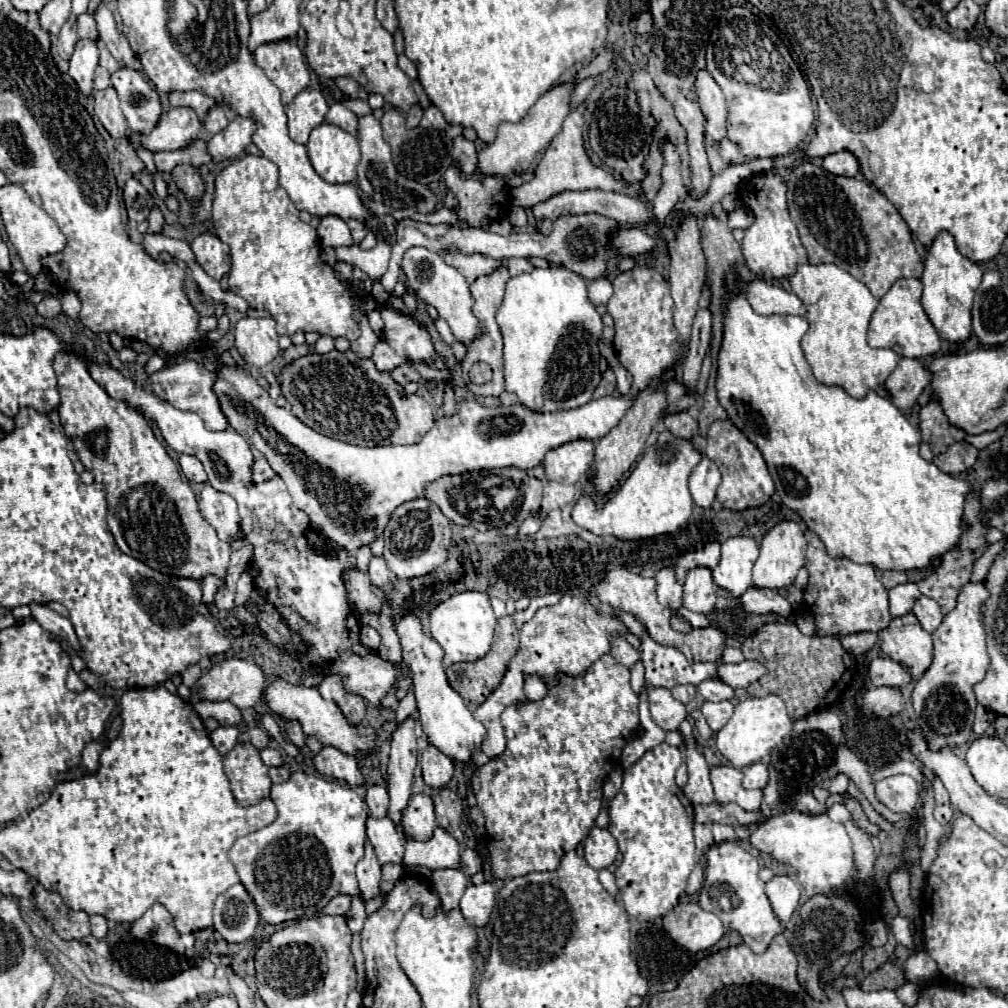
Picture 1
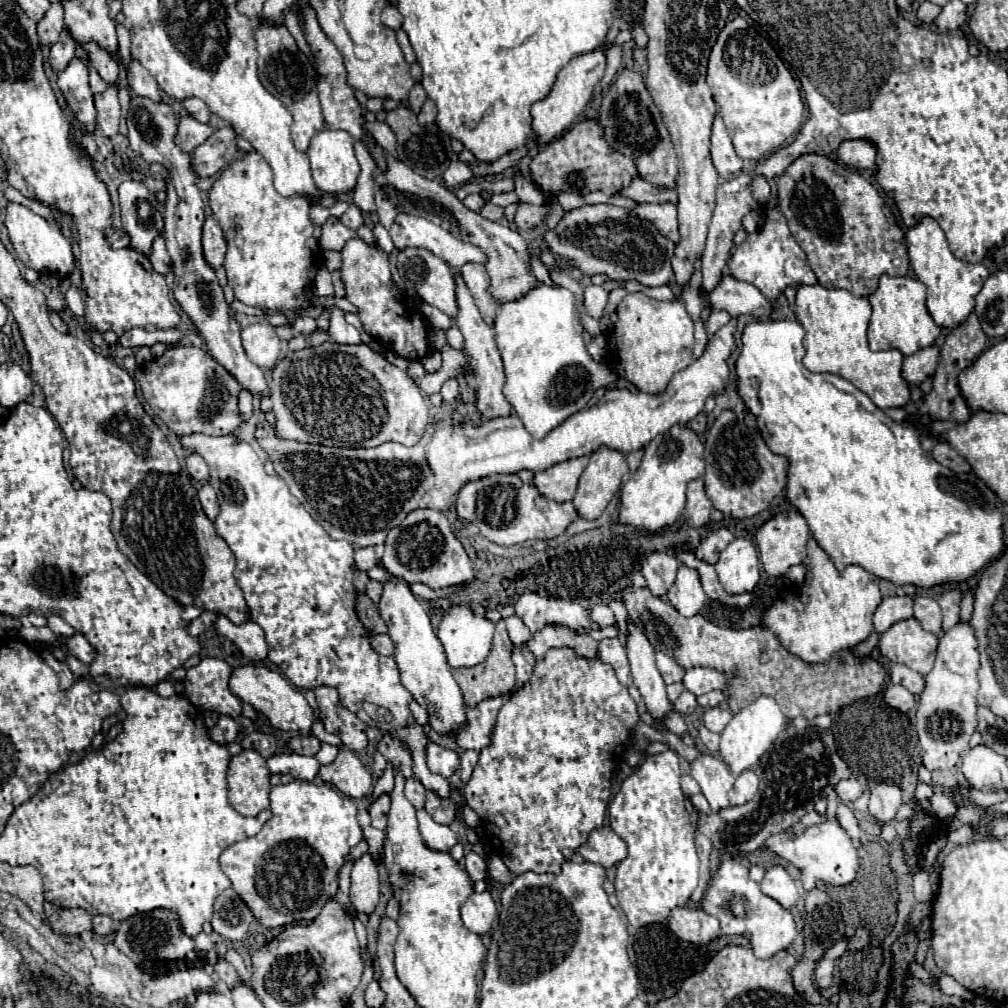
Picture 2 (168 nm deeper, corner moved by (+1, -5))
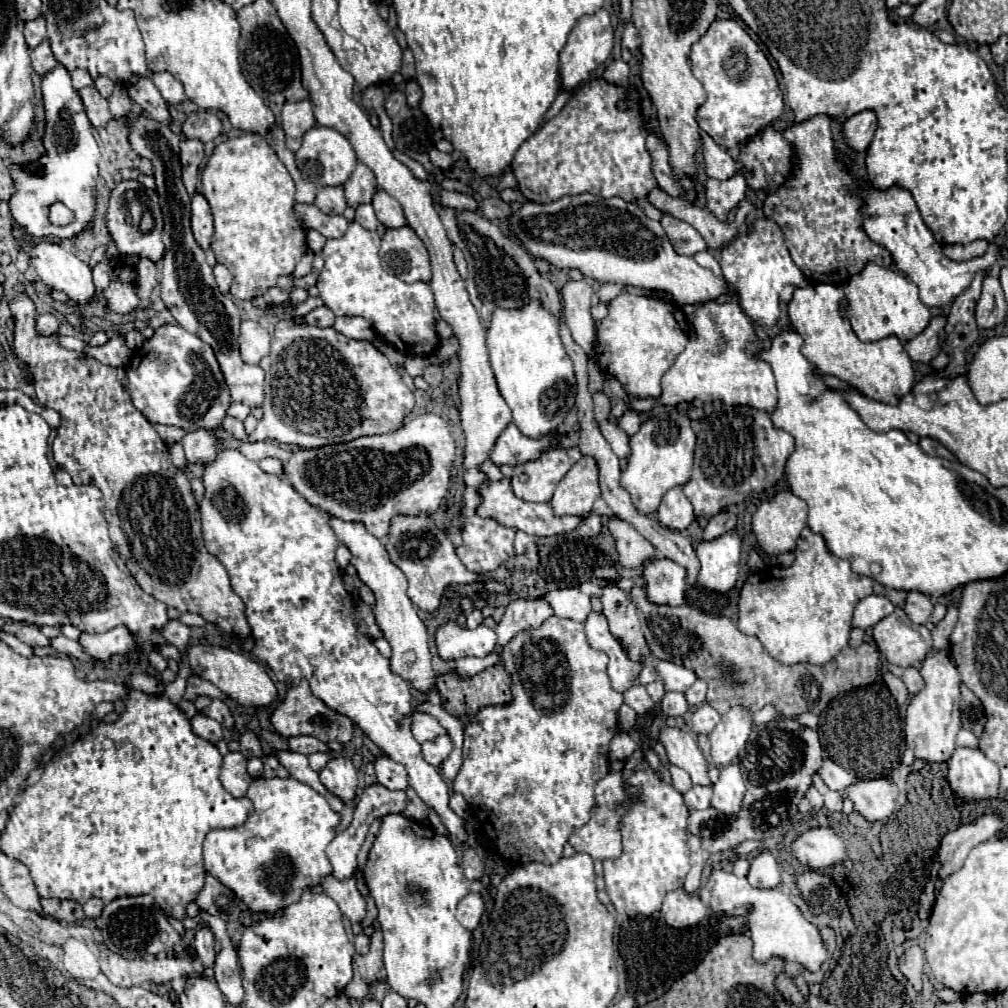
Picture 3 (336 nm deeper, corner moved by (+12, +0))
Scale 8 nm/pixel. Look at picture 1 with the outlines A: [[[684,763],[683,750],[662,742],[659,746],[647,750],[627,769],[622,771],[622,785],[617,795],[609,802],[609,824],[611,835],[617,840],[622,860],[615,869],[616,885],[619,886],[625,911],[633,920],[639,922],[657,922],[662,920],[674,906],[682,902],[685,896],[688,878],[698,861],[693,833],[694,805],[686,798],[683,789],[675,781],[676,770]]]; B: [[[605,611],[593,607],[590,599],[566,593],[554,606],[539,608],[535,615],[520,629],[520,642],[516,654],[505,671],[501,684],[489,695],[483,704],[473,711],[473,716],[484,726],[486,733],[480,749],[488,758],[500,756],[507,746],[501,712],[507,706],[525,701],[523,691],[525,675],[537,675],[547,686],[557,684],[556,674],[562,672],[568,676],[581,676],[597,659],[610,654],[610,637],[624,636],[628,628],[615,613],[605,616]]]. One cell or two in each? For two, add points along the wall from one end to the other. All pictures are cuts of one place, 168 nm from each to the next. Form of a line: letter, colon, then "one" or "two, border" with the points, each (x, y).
A: one
B: one

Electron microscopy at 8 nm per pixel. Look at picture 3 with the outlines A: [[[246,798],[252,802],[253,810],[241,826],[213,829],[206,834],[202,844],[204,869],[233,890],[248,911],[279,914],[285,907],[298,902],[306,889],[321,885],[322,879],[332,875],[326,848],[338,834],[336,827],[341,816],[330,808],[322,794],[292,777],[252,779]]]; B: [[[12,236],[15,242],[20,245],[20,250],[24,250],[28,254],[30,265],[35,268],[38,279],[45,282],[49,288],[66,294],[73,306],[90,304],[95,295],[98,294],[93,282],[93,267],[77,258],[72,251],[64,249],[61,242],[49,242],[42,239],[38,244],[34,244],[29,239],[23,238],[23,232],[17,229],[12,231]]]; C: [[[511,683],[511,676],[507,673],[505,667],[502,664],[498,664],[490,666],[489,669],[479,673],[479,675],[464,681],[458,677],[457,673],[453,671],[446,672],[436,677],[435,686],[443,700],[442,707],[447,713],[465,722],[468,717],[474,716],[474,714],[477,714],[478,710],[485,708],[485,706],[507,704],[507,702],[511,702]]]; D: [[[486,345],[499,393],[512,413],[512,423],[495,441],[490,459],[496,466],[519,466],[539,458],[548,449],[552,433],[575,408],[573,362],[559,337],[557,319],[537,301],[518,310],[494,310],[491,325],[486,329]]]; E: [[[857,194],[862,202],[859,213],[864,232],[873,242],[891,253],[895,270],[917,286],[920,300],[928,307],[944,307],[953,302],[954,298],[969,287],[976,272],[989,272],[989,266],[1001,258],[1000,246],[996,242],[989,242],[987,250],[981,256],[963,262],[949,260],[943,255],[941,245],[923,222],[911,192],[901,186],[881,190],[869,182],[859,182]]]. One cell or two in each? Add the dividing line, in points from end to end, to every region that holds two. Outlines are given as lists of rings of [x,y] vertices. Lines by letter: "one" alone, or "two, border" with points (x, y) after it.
A: one
B: one
C: one
D: two, border (512, 423), (525, 436), (538, 438), (547, 434), (551, 435)
E: one

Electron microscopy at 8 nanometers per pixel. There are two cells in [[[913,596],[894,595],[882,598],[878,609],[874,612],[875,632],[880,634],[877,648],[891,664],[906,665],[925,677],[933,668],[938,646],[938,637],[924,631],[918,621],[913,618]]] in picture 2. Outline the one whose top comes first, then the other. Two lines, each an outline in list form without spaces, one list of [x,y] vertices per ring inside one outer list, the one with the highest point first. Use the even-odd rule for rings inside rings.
[[[894,595],[882,598],[882,602],[874,612],[875,632],[882,634],[892,624],[903,619],[913,618],[913,601],[913,596],[909,595]]]
[[[915,618],[894,623],[880,634],[877,648],[891,664],[906,665],[925,677],[933,668],[938,637],[924,631]]]

